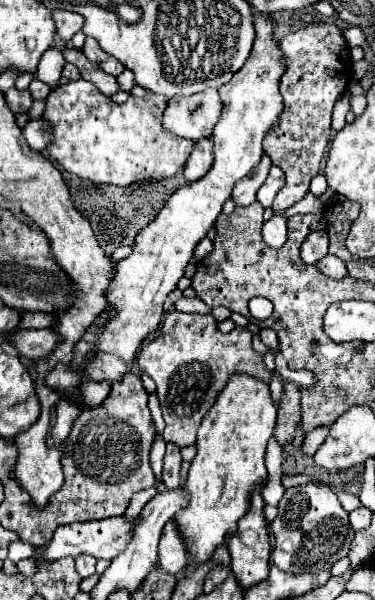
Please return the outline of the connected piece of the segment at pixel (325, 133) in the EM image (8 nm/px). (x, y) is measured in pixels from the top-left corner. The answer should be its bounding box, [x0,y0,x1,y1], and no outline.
[263,24,353,215]

